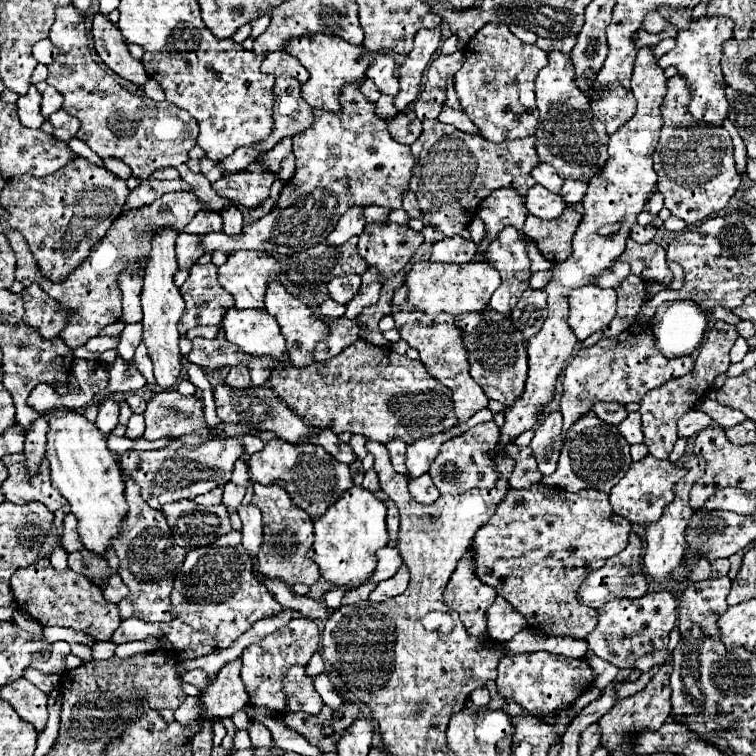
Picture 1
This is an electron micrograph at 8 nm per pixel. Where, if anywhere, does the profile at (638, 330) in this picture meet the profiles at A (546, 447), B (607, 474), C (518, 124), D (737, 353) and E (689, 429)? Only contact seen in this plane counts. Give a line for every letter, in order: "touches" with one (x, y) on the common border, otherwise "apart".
A: touches (562, 423)
B: touches (576, 421)
C: apart
D: apart
E: apart

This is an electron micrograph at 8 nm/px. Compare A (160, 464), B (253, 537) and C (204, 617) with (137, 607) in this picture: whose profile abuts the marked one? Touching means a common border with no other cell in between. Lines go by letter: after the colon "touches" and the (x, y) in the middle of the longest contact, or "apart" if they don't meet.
A: touches (140, 492)
B: apart
C: touches (170, 598)

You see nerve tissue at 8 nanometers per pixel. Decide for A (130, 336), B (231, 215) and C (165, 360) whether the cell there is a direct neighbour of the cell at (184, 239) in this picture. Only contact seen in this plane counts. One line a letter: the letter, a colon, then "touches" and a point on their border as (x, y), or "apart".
A: apart
B: apart
C: touches (175, 251)

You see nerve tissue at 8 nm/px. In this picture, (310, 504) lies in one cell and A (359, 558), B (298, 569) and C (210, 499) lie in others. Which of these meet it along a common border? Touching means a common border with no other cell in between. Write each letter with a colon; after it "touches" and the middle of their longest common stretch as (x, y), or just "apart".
A: touches (334, 502)
B: touches (288, 494)
C: apart

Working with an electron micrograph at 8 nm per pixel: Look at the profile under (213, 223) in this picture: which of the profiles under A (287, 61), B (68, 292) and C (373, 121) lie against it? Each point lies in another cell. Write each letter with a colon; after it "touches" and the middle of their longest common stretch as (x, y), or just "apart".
A: apart
B: touches (193, 217)
C: touches (212, 232)

